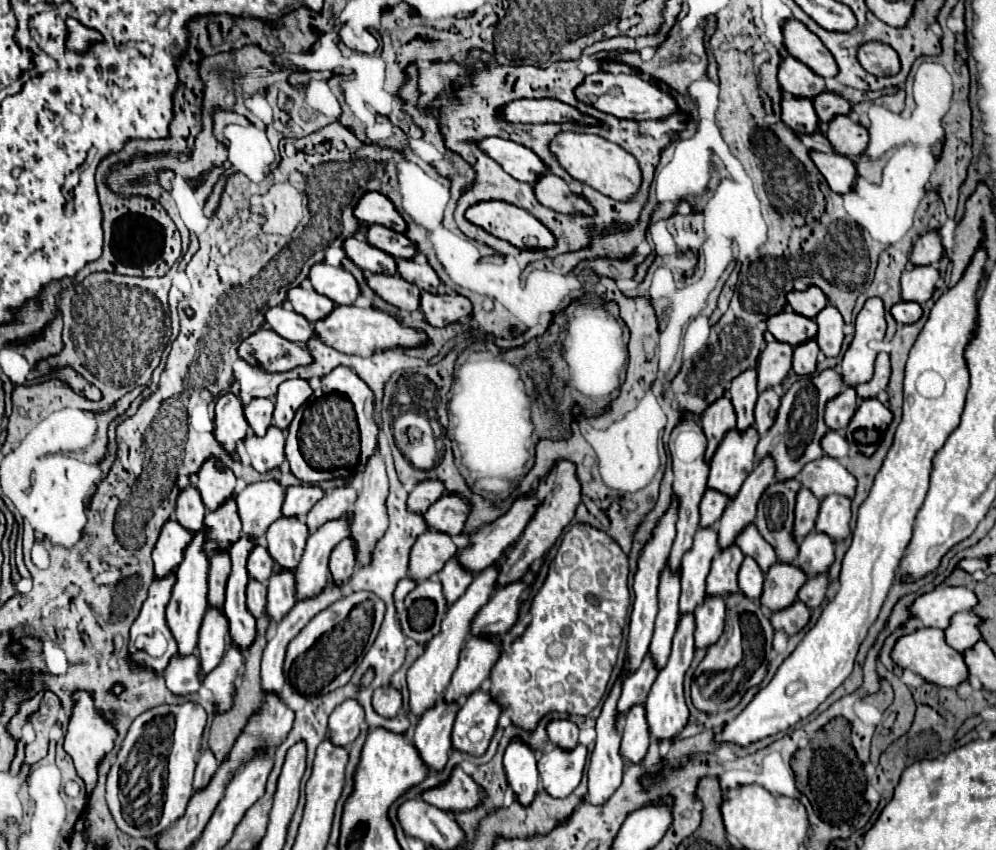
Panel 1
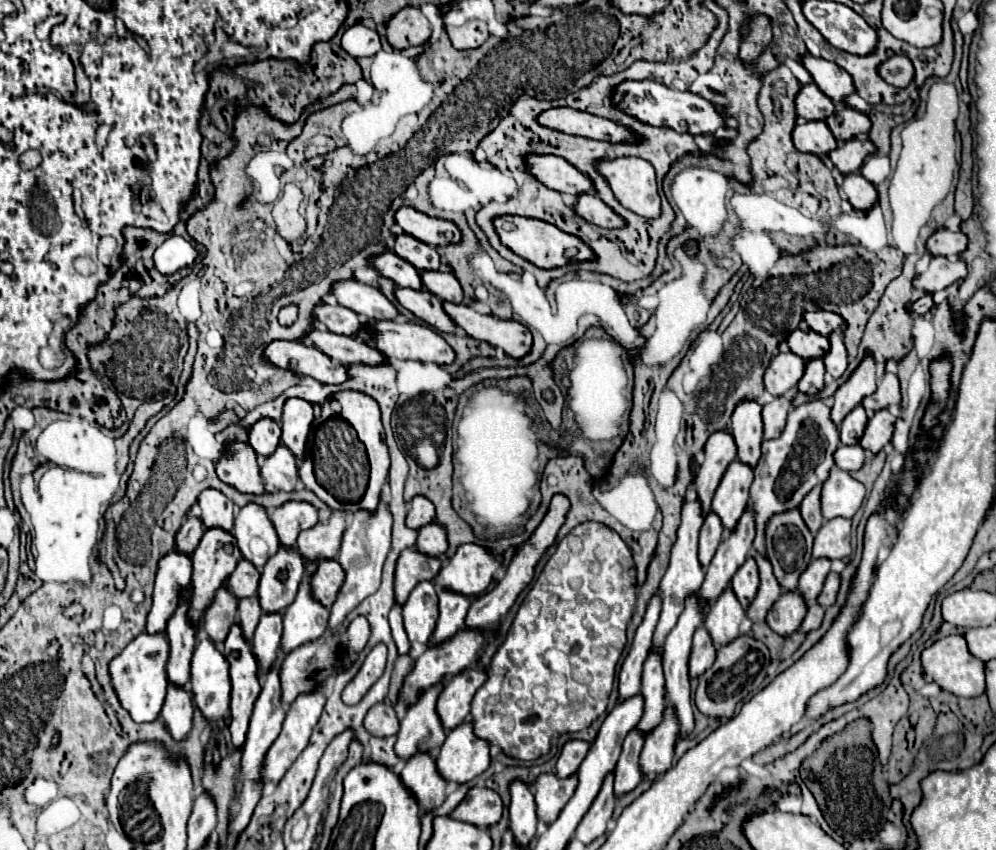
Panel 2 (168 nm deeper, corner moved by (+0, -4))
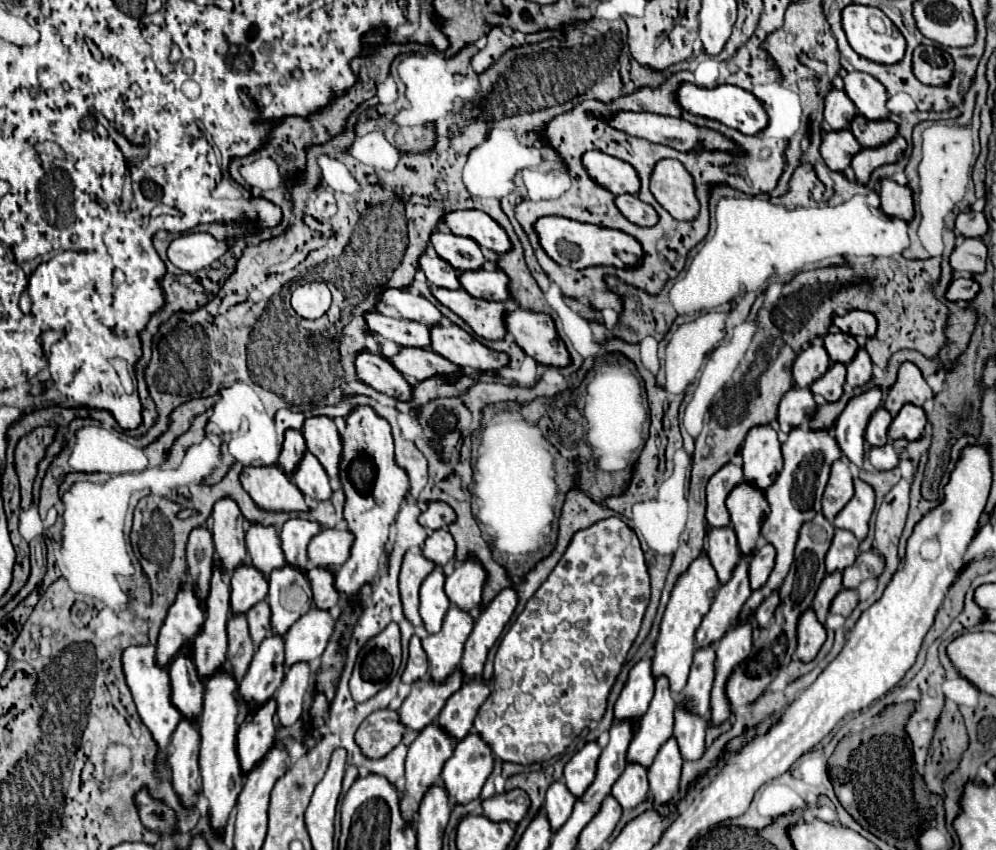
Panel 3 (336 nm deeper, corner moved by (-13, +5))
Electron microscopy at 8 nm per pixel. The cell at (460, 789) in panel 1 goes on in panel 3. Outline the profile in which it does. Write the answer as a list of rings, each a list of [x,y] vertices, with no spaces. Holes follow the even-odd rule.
[[[511,789],[507,793],[497,793],[483,803],[483,815],[489,817],[491,821],[509,821],[509,823],[519,823],[527,809],[529,809],[529,797],[521,789]]]

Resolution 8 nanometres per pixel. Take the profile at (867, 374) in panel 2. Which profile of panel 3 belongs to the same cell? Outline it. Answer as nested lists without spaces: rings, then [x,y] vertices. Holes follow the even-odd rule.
[[[871,387],[863,391],[861,395],[855,395],[849,399],[847,407],[839,415],[835,423],[835,439],[843,451],[843,455],[853,461],[857,467],[863,465],[863,455],[867,449],[867,443],[863,439],[863,427],[867,427],[867,419],[873,415],[873,411],[881,405],[881,387]]]

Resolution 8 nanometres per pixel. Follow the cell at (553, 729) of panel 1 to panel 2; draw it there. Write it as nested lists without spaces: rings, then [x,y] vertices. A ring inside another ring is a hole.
[[[570,740],[564,744],[558,764],[556,764],[556,776],[558,778],[568,778],[578,772],[582,760],[586,758],[586,752],[590,750],[590,744],[584,740]]]

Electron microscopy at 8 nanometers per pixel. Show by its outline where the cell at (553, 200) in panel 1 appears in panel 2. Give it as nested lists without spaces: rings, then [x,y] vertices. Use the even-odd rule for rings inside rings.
[[[596,194],[578,196],[574,210],[584,220],[588,220],[596,226],[602,226],[602,228],[624,228],[626,226],[626,220],[622,216],[618,216],[608,204],[604,204]]]

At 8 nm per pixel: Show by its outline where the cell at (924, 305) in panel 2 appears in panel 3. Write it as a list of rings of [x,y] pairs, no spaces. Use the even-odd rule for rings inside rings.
[[[957,277],[953,279],[953,283],[949,285],[945,297],[949,301],[971,301],[979,291],[979,285],[973,279],[965,279],[965,277]]]

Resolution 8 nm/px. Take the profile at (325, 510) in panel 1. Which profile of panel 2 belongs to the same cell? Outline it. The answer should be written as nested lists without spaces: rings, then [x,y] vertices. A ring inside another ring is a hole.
[[[332,512],[328,524],[316,524],[314,528],[308,528],[298,536],[296,548],[300,556],[306,562],[320,562],[320,560],[336,558],[344,528],[346,528],[346,514]]]

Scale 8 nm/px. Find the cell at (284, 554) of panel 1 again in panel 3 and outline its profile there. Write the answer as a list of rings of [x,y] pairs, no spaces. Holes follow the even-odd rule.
[[[285,563],[285,567],[269,573],[267,603],[271,607],[273,633],[285,635],[287,629],[311,609],[313,593],[307,571]]]

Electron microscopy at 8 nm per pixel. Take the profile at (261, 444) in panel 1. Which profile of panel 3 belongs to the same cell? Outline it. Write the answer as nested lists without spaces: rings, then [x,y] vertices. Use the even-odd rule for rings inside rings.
[[[309,451],[303,453],[291,479],[305,497],[321,501],[321,499],[329,499],[329,495],[331,495],[331,485],[329,485],[329,479],[327,479],[321,463]]]

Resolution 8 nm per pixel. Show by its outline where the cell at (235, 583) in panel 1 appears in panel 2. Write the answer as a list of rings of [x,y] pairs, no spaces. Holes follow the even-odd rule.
[[[232,626],[226,642],[224,642],[224,656],[230,664],[230,678],[232,678],[232,702],[230,702],[230,712],[232,712],[232,722],[230,722],[230,736],[232,736],[232,744],[236,750],[242,748],[244,740],[246,740],[246,732],[248,732],[248,724],[250,724],[250,716],[254,710],[254,702],[260,694],[260,684],[258,684],[258,664],[254,660],[252,654],[252,646],[250,642],[244,640],[240,626]]]

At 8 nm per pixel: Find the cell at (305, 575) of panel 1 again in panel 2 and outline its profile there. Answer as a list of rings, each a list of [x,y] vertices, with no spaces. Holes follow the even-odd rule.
[[[308,562],[304,580],[300,584],[298,596],[294,600],[294,604],[282,614],[282,622],[284,622],[284,632],[282,632],[282,644],[280,650],[284,654],[292,652],[294,648],[318,640],[322,634],[326,634],[328,628],[328,608],[324,608],[322,604],[318,604],[312,594],[310,594],[310,574],[316,570],[316,562]]]

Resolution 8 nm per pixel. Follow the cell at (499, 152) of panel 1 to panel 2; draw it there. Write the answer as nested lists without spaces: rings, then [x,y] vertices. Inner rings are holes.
[[[530,154],[526,156],[526,168],[530,174],[534,174],[540,182],[544,182],[552,190],[572,196],[594,192],[594,182],[560,156]]]

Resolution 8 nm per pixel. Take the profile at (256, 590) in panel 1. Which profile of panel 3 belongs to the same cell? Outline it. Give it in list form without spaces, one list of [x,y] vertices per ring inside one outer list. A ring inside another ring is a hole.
[[[259,601],[251,611],[247,611],[249,633],[255,645],[259,645],[271,633],[271,607],[265,601]]]

